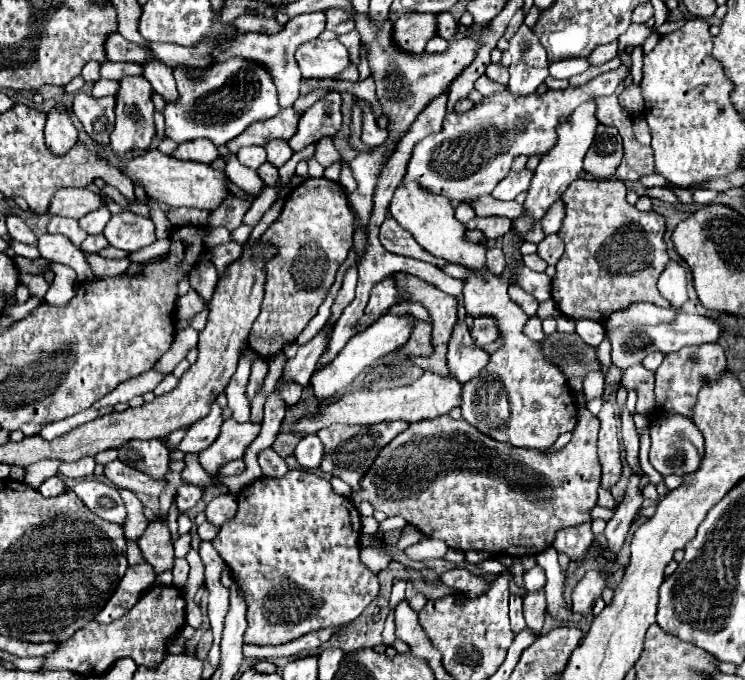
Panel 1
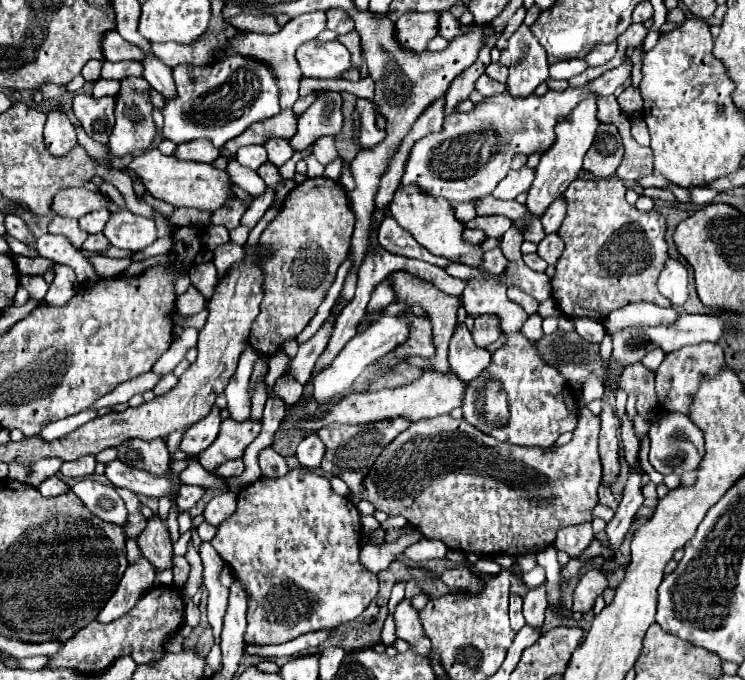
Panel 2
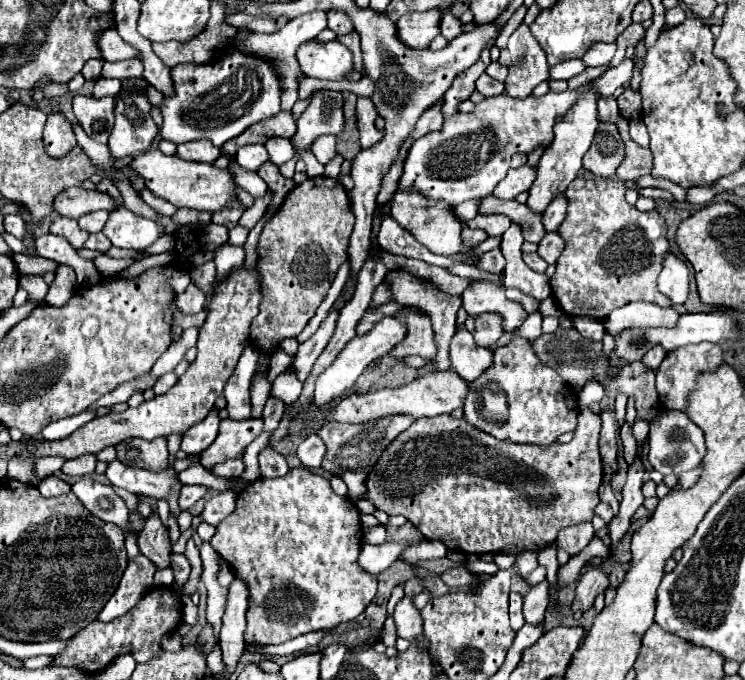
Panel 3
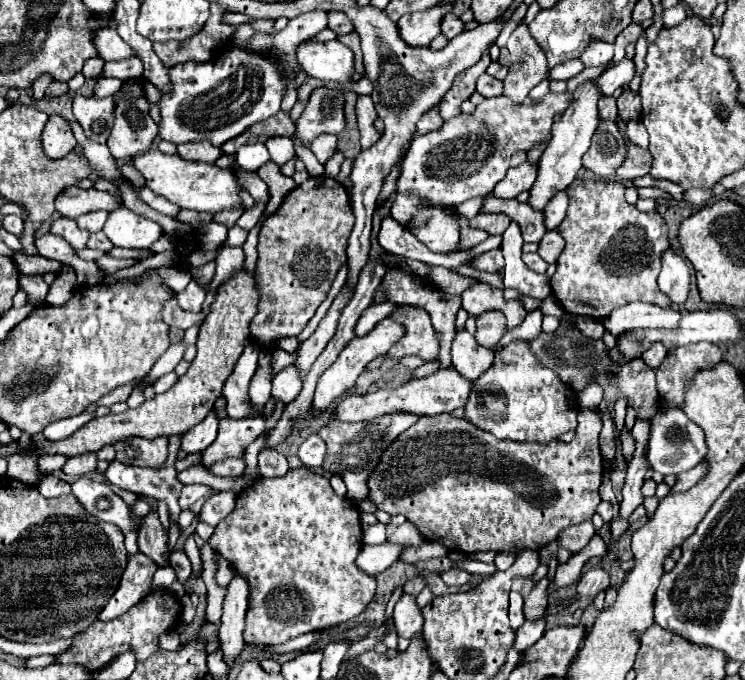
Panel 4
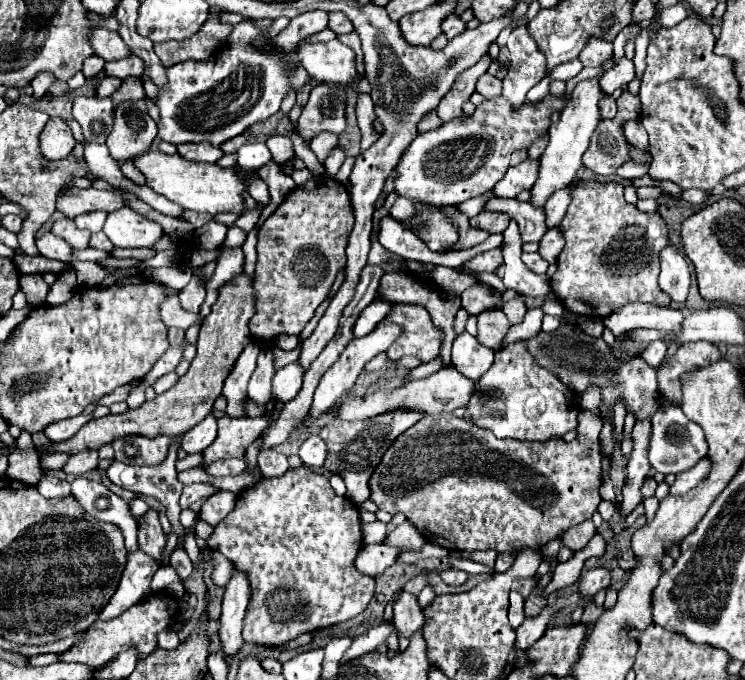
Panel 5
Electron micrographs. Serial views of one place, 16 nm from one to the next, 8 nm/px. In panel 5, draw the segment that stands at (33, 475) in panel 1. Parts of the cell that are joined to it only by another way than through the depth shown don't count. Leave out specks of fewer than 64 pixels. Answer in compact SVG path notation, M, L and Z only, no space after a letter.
M54 453L46 455L40 458L41 469L44 472L45 470L57 470L62 469L64 464L70 458L69 454L64 453Z

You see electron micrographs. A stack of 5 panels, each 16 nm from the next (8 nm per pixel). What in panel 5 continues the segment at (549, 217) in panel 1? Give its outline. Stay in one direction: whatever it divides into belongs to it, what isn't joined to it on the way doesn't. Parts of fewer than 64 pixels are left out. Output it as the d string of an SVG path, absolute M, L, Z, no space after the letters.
M564 188L560 192L556 192L556 196L552 196L552 200L548 200L548 204L544 206L544 212L546 212L546 226L548 228L556 228L564 214L566 214L566 208L570 204L570 196L568 196L570 188Z

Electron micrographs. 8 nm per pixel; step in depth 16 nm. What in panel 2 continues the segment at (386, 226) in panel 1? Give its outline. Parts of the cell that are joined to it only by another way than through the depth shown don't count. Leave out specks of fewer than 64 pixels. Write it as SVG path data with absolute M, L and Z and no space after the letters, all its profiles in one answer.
M388 216L388 220L382 222L380 232L378 232L378 240L380 240L380 244L382 244L388 252L392 252L392 254L402 254L402 256L410 256L410 258L420 258L420 260L424 260L424 262L440 267L447 267L456 263L426 252L426 248L422 248L408 230L400 228L400 224L396 224L396 220L394 220L392 216Z

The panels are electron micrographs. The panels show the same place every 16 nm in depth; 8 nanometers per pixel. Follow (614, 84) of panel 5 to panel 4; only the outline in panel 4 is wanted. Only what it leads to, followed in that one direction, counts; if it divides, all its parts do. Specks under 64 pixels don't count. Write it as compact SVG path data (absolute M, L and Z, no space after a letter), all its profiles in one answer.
M624 58L618 66L608 68L598 80L596 80L596 88L600 86L600 94L602 96L612 96L616 88L626 86L634 76L634 62Z

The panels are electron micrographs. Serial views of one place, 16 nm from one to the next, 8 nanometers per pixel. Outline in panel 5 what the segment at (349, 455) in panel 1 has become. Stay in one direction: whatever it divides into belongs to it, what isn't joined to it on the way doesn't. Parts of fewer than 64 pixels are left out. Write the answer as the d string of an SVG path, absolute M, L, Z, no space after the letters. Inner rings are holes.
M396 410L396 412L388 412L384 416L376 416L374 420L360 420L360 422L334 420L320 430L320 436L328 444L328 458L324 460L324 468L330 470L332 474L338 474L346 482L346 488L348 488L346 496L354 504L360 506L364 500L370 498L368 480L370 480L376 464L380 462L382 454L392 446L392 442L404 430L408 430L418 420L420 420L420 412L400 412L400 410ZM352 452L354 452L354 458L352 458Z

